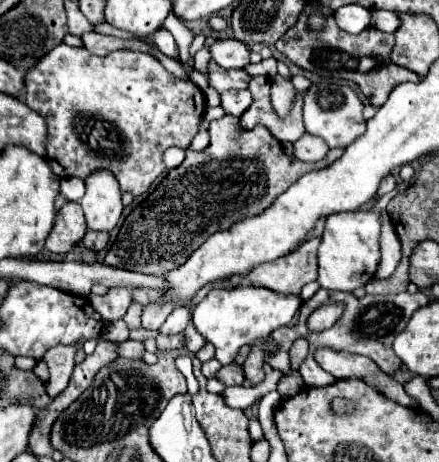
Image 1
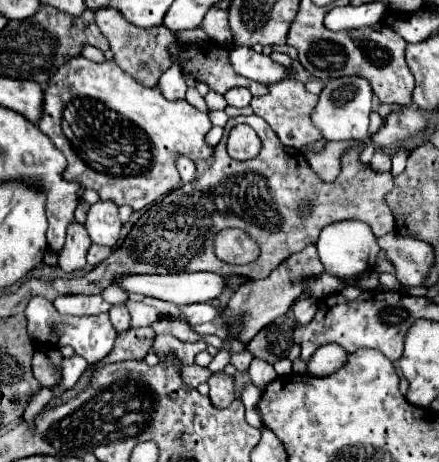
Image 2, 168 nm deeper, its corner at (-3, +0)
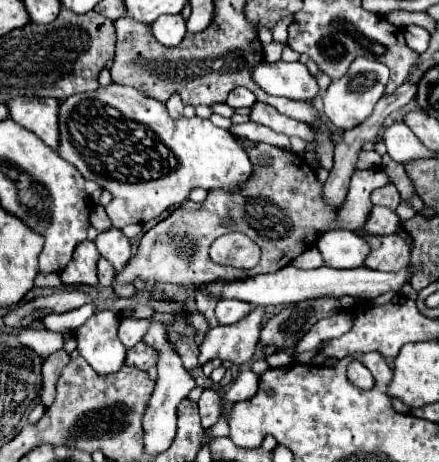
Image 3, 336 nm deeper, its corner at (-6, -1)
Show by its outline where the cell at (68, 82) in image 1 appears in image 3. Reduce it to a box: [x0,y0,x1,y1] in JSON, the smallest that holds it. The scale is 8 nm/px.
[59,84,253,228]

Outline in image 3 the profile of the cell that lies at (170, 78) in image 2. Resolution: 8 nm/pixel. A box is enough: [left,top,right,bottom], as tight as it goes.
[165,96,183,118]

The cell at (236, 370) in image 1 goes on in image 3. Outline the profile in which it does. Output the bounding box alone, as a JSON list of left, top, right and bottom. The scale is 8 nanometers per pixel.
[197,390,221,430]

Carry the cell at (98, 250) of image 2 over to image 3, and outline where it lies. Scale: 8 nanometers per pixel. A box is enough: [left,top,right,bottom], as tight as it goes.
[97,258,115,288]

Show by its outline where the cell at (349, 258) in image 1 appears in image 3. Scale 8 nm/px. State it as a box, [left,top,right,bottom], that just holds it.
[317,230,369,268]

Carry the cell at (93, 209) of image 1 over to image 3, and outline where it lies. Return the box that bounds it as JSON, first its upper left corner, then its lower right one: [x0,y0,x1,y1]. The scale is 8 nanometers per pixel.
[95,230,131,272]

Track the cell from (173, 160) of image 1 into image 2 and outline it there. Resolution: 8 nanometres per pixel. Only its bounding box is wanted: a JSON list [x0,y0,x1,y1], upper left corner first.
[176,157,196,183]

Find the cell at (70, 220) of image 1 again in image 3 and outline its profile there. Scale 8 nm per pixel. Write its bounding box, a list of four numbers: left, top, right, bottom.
[61,240,99,286]

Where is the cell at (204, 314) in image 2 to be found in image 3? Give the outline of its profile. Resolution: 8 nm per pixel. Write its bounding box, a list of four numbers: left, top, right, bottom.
[215,300,253,324]

